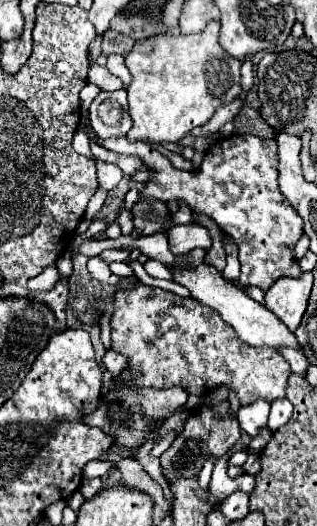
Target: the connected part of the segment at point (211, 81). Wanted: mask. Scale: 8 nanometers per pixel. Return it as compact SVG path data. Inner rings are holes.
M210 21L204 31L194 35L156 35L136 41L126 55L132 83L126 87L128 111L132 117L130 141L176 143L194 127L204 125L214 111L240 95L242 61L230 59L218 43L218 21Z

